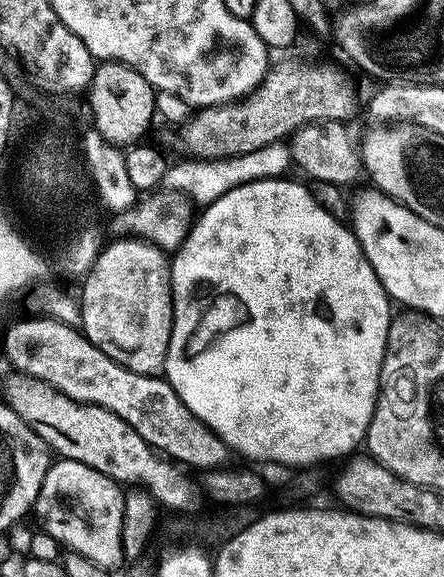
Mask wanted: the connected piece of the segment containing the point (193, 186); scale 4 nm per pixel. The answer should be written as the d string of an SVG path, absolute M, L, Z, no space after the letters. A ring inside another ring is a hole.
M284 143L268 144L259 150L251 150L251 154L232 156L226 160L190 160L180 161L182 164L170 163L165 170L163 184L168 191L179 192L188 197L194 205L214 204L223 194L241 184L249 184L252 180L272 180L286 175L291 168L291 152Z

